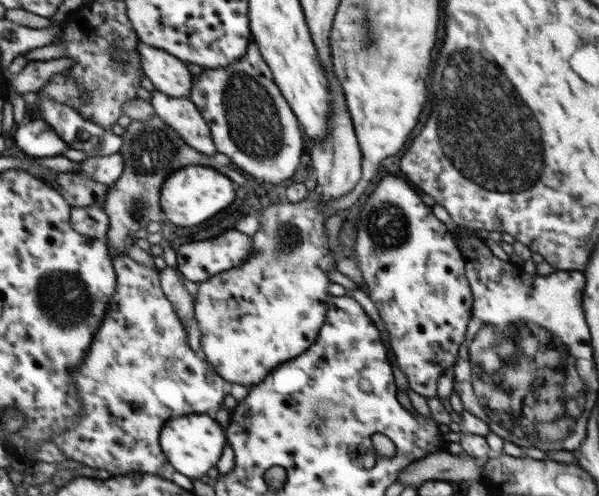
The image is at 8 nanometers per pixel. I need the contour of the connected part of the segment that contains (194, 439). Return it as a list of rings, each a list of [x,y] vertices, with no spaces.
[[[188,414],[166,420],[159,435],[159,442],[161,450],[176,471],[186,477],[200,479],[218,463],[224,444],[228,441],[213,414]]]

